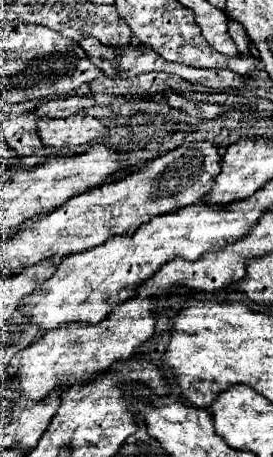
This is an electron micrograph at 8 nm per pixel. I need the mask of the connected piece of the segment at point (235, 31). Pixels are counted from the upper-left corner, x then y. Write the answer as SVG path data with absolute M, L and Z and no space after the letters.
M229 20L229 36L233 38L233 42L237 44L237 48L239 48L239 52L251 52L253 48L249 48L251 46L251 42L249 42L249 36L247 36L247 30L237 22L237 20Z

